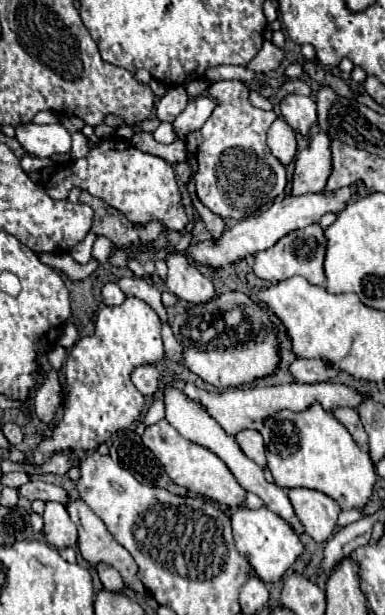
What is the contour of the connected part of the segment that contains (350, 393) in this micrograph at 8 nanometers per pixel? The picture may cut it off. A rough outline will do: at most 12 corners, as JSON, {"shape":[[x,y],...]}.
{"shape":[[287,383],[183,393],[229,433],[321,403],[357,407],[369,393],[343,383]]}

